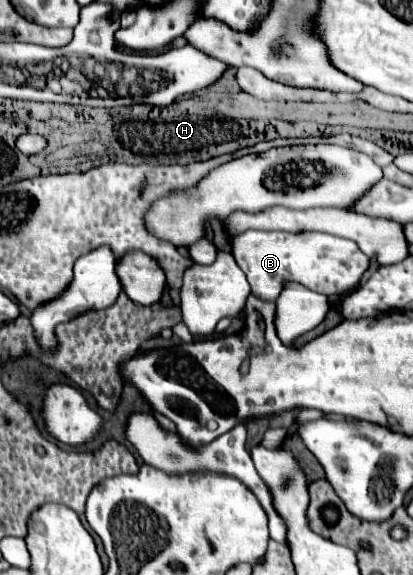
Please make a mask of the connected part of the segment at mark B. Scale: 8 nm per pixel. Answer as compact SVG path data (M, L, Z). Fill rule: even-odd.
M246 231L232 241L232 255L246 273L252 295L262 301L276 301L284 281L298 281L324 295L344 295L352 291L368 269L368 257L354 241L328 233L284 233L284 231Z

